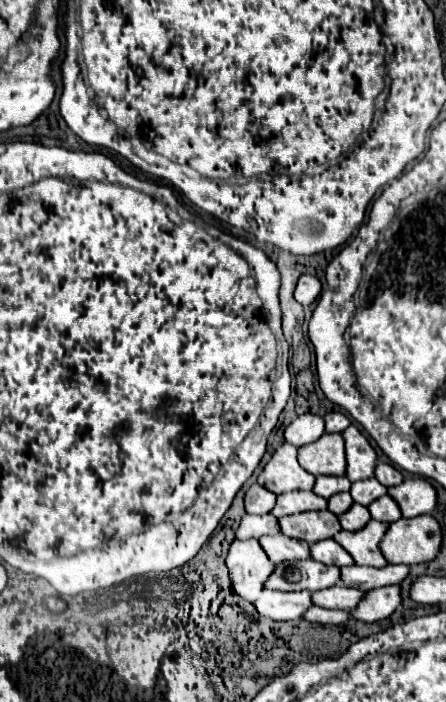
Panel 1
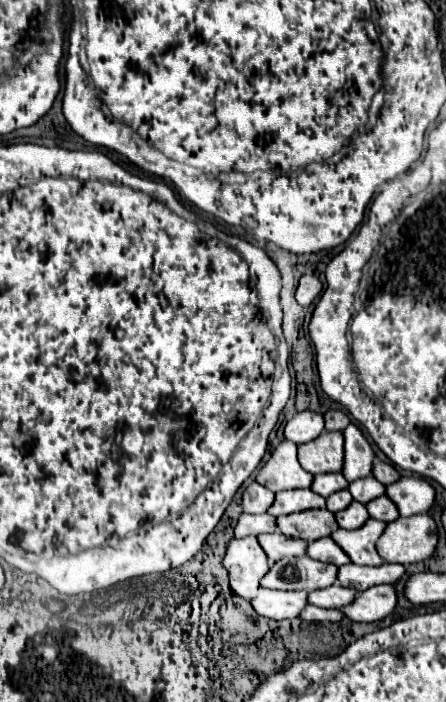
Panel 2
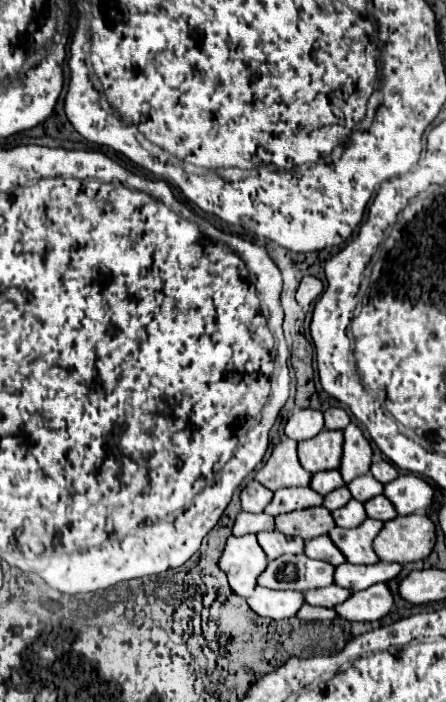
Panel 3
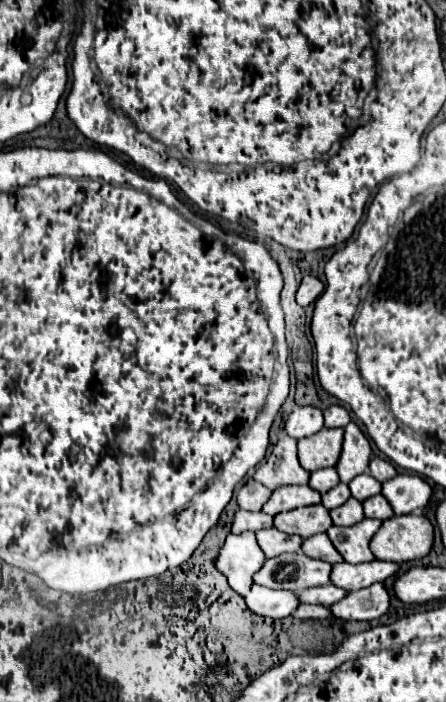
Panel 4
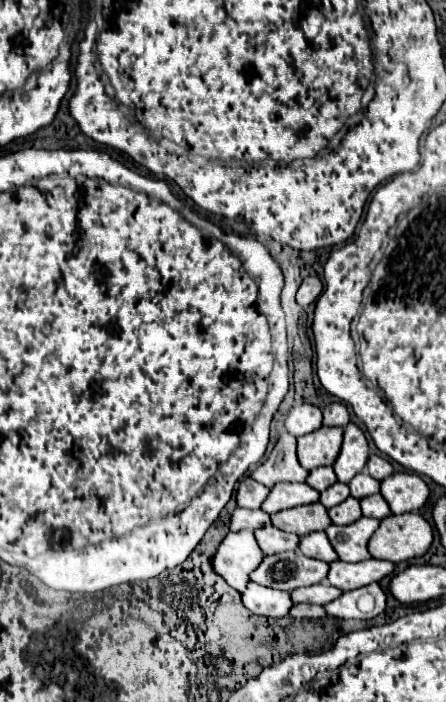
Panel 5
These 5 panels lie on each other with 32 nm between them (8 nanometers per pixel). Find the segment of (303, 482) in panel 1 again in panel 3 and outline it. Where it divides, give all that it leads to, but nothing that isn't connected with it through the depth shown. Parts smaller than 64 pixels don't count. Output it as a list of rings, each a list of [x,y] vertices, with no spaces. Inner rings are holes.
[[[288,436],[280,438],[274,446],[268,462],[254,476],[262,486],[274,490],[290,488],[290,486],[308,486],[312,474],[306,472],[296,456],[296,442],[288,440]]]

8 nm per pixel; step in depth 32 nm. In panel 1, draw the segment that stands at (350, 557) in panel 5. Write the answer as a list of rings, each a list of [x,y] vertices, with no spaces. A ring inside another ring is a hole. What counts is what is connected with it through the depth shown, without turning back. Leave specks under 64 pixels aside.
[[[370,520],[362,530],[356,532],[348,532],[348,530],[340,530],[334,540],[354,558],[354,562],[358,566],[386,566],[386,558],[382,556],[378,542],[384,536],[388,524],[386,522],[378,522],[378,520]]]

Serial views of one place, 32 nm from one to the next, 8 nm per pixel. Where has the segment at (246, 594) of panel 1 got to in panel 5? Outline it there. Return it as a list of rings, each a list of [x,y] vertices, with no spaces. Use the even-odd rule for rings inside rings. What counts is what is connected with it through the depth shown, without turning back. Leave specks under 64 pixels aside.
[[[250,530],[228,532],[212,558],[212,568],[234,590],[244,592],[248,574],[260,564],[262,556],[264,554],[260,552],[260,546]]]

